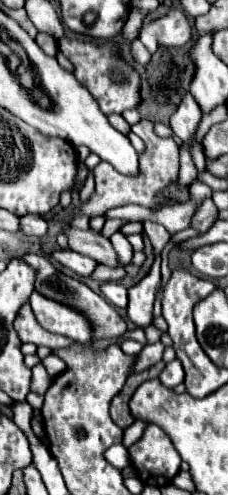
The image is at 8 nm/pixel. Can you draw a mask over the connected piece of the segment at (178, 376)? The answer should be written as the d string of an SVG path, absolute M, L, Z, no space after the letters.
M174 359L172 363L168 363L168 365L164 367L164 371L160 373L160 381L162 381L166 387L170 387L170 389L174 389L176 385L180 385L180 383L184 381L184 369L182 369L182 365L180 365L178 359Z

